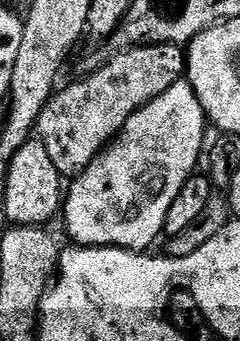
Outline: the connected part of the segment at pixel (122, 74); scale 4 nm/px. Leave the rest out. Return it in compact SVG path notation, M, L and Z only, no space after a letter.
M154 44L153 46L132 46L111 55L113 58L105 61L92 74L80 76L77 82L68 87L57 89L46 104L42 116L36 121L35 133L38 140L46 148L50 160L54 160L54 168L58 168L61 176L75 176L84 173L85 166L100 156L100 151L119 134L120 129L150 100L162 96L166 88L181 81L186 74L186 50L183 46L174 44Z

